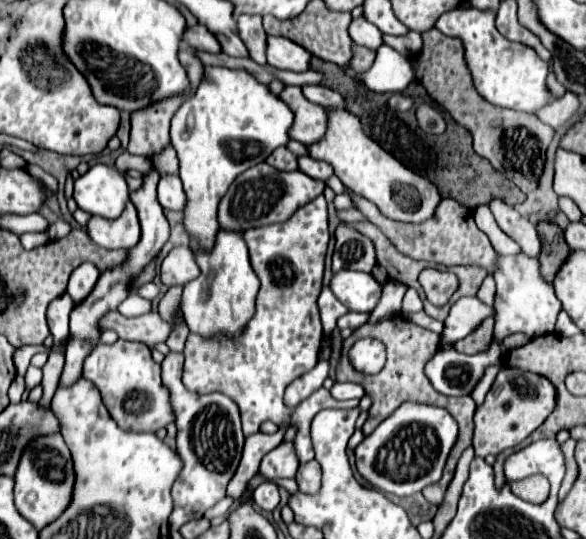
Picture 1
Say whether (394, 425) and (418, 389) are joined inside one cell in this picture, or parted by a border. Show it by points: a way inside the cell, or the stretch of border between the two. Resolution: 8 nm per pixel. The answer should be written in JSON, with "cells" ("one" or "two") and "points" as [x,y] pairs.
{"cells":"two","points":[[366,436],[370,435],[402,403],[407,403],[408,401],[427,403],[431,406],[444,408],[450,413],[451,418],[458,422],[459,427]]}

